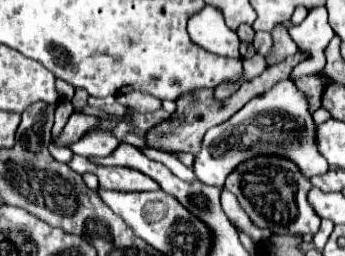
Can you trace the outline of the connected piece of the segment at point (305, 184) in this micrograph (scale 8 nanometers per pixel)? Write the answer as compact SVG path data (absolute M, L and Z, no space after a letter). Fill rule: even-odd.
M256 156L240 164L226 178L226 190L230 190L238 198L242 210L258 228L266 228L272 234L288 234L288 236L306 236L316 234L320 230L320 218L306 200L310 186L312 186L310 180L304 178L296 170L296 166L292 166L292 162L270 156ZM272 212L274 218L268 218Z

